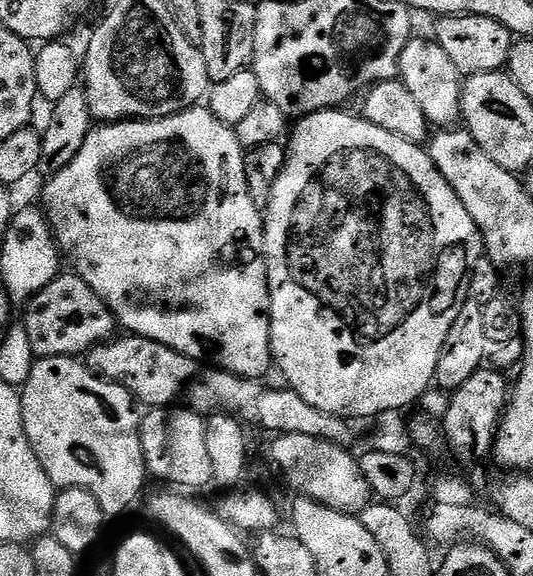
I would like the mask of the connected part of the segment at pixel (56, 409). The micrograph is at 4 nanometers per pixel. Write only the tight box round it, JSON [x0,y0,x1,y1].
[21,357,149,515]

